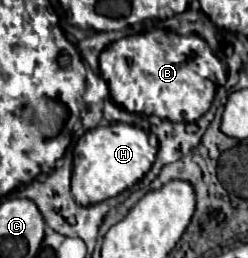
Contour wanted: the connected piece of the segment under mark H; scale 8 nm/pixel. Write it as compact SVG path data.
M114 123L110 127L94 127L80 137L74 149L72 195L82 207L116 197L150 171L156 156L157 148L148 143L148 135L136 125Z

